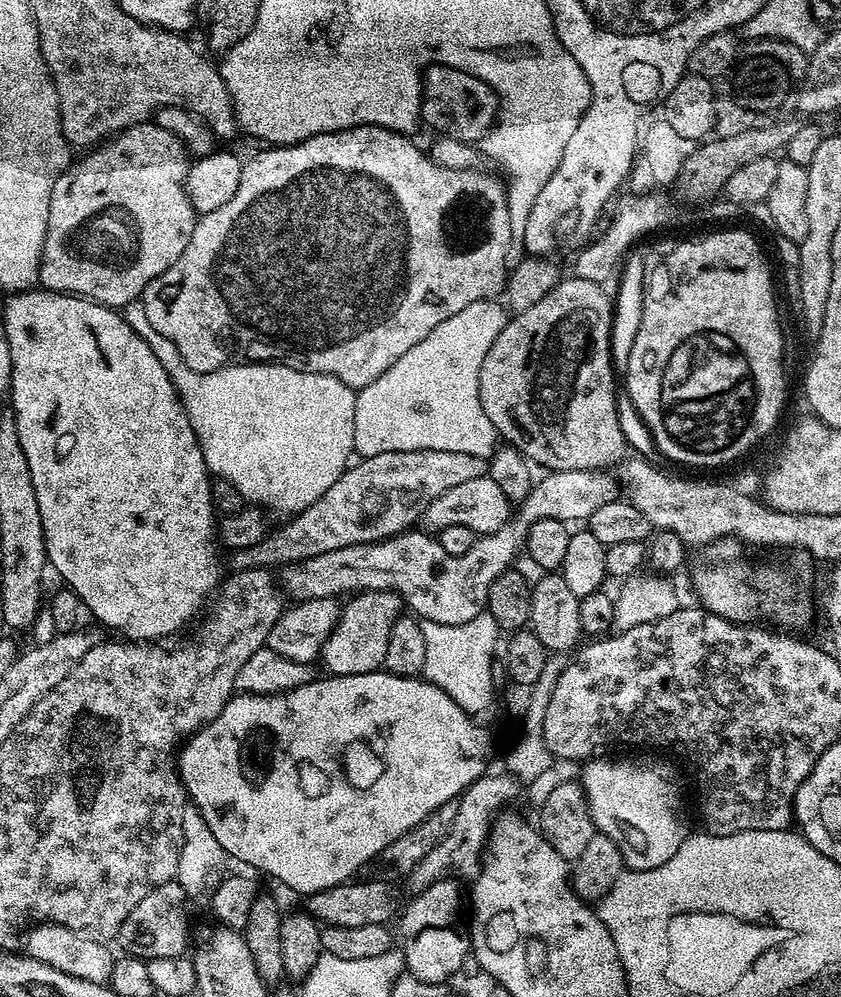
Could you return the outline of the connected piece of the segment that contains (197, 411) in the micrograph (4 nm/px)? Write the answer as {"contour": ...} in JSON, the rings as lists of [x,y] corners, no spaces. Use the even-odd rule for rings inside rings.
{"contour":[[[143,303],[125,304],[122,315],[124,321],[148,343],[150,350],[154,350],[166,374],[170,374],[180,401],[188,412],[190,426],[194,426],[194,434],[209,473],[238,486],[238,494],[242,494],[249,505],[281,512],[284,518],[291,517],[318,502],[318,498],[349,467],[353,459],[351,456],[354,456],[356,392],[344,385],[337,376],[303,372],[289,368],[283,362],[230,364],[227,368],[213,372],[190,370],[182,354],[178,354],[178,346],[174,346],[170,338],[162,338],[162,334],[150,326],[150,318],[146,318]]]}

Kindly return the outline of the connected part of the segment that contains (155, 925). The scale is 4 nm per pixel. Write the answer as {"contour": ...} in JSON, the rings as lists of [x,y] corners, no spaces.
{"contour":[[[175,879],[150,890],[134,910],[122,922],[118,940],[124,943],[123,951],[129,956],[139,956],[147,962],[154,958],[183,956],[188,948],[188,900],[189,893]]]}

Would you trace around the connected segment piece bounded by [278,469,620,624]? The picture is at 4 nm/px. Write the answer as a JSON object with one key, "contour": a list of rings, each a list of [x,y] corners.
{"contour":[[[557,469],[547,473],[533,485],[527,498],[495,534],[481,535],[474,546],[461,556],[446,554],[439,539],[427,531],[407,530],[388,539],[346,546],[299,563],[283,565],[279,569],[280,576],[278,572],[283,595],[288,598],[293,596],[291,599],[299,602],[321,600],[326,596],[340,598],[343,592],[395,592],[407,607],[409,604],[413,608],[409,609],[421,621],[433,620],[443,624],[470,622],[470,618],[485,611],[494,578],[513,567],[512,559],[521,555],[530,526],[538,518],[558,518],[567,524],[575,524],[578,520],[584,522],[599,506],[619,499],[619,481],[608,475],[600,470]]]}

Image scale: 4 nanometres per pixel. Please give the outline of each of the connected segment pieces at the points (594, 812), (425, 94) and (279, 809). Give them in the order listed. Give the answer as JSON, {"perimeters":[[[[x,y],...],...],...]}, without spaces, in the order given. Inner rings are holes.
{"perimeters":[[[[589,759],[578,775],[597,833],[610,837],[626,850],[626,864],[633,872],[654,870],[662,862],[670,862],[678,846],[690,835],[675,770],[660,760],[600,759]]],[[[434,64],[423,73],[420,114],[423,123],[428,123],[440,136],[475,145],[476,140],[497,127],[500,111],[500,101],[492,87],[462,70]]],[[[377,670],[366,674],[349,676],[325,675],[324,680],[314,678],[308,684],[292,688],[283,694],[271,696],[233,695],[232,699],[210,723],[204,725],[194,738],[187,741],[184,749],[178,752],[178,771],[184,783],[187,799],[206,818],[210,834],[218,838],[222,850],[229,857],[241,860],[276,880],[281,880],[288,888],[296,892],[311,894],[333,888],[341,881],[348,882],[357,875],[363,864],[372,864],[388,844],[399,839],[410,829],[418,827],[432,813],[445,805],[451,805],[460,793],[469,788],[478,777],[485,775],[487,764],[494,754],[494,740],[484,726],[475,728],[465,709],[450,698],[438,686],[428,683],[423,678],[396,676],[387,670]]]]}

